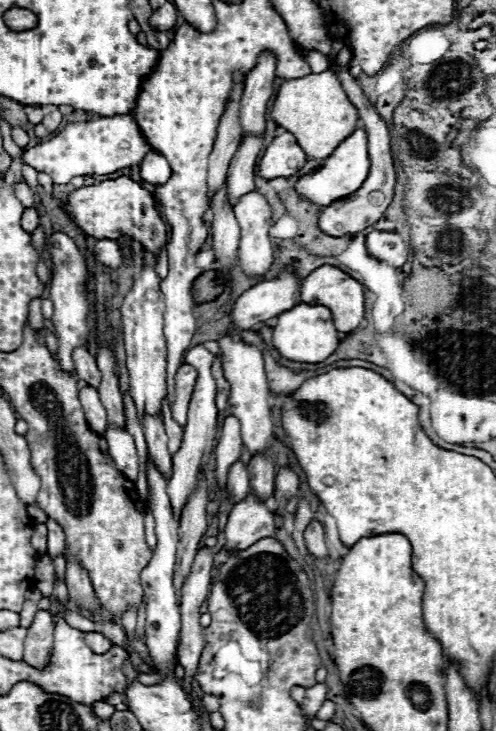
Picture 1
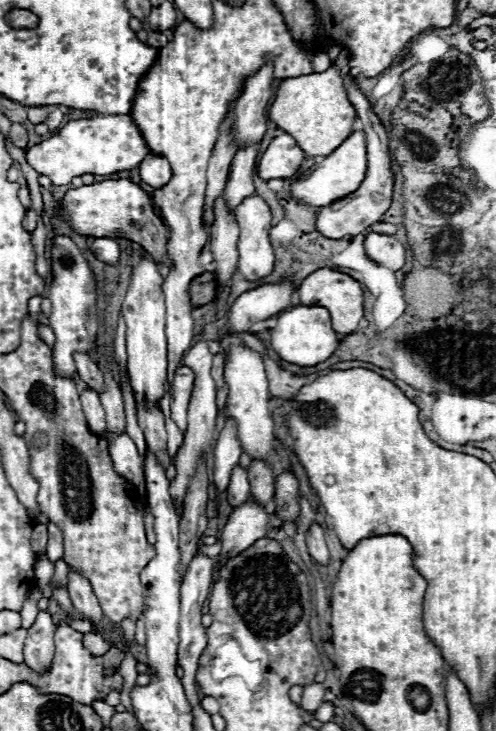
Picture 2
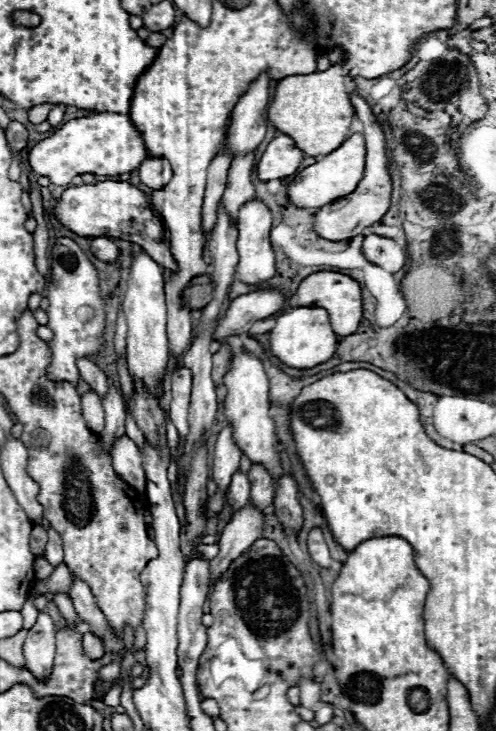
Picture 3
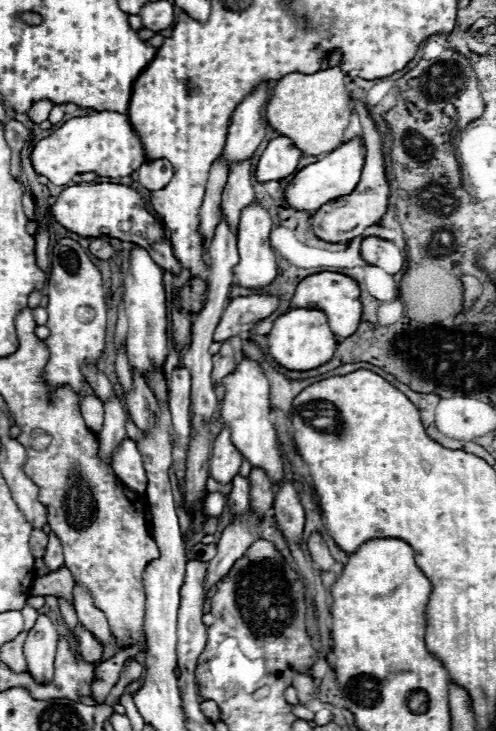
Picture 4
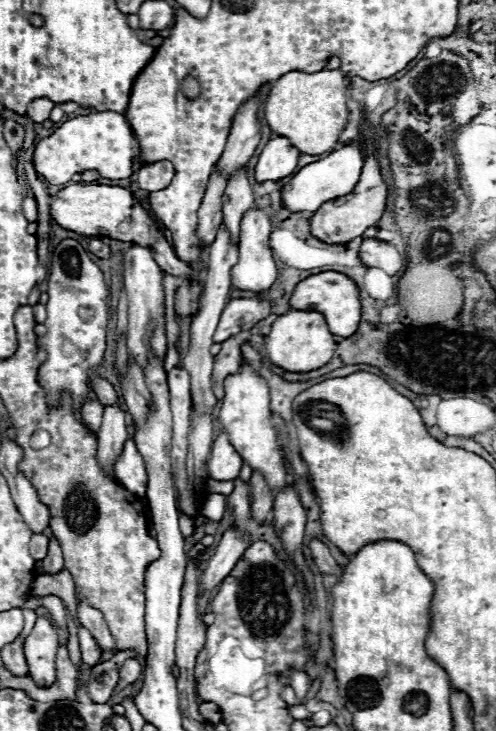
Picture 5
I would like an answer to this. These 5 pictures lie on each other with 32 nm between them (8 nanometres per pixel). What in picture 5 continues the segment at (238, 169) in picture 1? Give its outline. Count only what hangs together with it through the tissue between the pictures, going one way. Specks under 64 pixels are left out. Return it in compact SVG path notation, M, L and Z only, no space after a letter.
M246 168L236 172L236 176L228 182L222 200L224 200L224 226L226 226L232 242L238 244L240 220L254 206L254 196L252 196L252 188L246 178Z

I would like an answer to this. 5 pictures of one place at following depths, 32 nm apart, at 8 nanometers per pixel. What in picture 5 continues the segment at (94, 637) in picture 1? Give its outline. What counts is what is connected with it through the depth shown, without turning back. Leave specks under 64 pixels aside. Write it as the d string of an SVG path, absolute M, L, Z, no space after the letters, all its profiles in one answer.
M76 624L78 626L78 638L80 638L80 650L82 650L82 662L86 666L96 666L100 662L100 648L98 644L94 642L94 638L90 636L90 632L82 626L82 624Z

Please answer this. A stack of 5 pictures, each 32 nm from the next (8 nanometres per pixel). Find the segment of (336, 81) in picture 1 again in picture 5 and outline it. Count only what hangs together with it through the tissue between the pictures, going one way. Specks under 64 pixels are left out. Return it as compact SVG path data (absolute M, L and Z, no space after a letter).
M292 70L278 78L266 100L264 100L264 120L272 128L274 134L286 136L292 146L296 146L302 154L324 154L334 150L350 111L348 98L353 84L351 76L340 74L338 70L320 70L320 72L300 72Z

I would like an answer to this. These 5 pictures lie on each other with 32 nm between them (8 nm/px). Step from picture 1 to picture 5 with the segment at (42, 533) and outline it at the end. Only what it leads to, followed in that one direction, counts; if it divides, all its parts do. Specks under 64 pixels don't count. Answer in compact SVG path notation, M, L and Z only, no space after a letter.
M32 534L32 540L30 540L30 554L34 560L42 560L48 552L48 536L44 534Z

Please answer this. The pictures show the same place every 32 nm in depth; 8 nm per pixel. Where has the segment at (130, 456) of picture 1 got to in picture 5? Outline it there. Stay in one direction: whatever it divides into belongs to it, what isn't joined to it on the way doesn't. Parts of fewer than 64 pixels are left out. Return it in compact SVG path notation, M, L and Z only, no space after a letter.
M126 440L124 450L120 454L120 458L116 460L114 466L116 472L116 480L120 482L120 486L124 486L130 494L134 496L144 496L146 494L146 468L144 468L144 460L136 450L136 444L132 440Z

